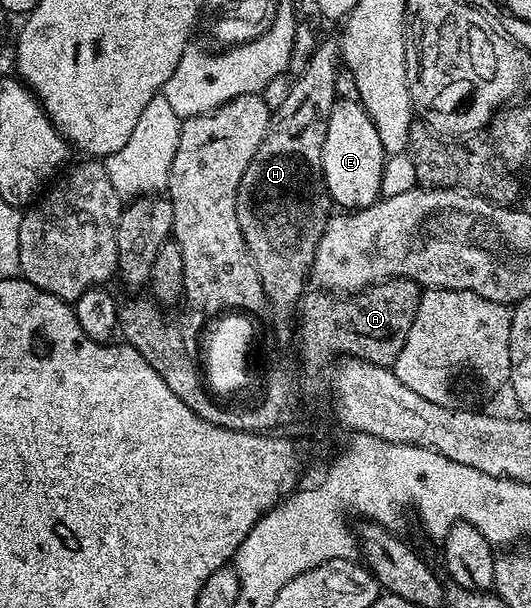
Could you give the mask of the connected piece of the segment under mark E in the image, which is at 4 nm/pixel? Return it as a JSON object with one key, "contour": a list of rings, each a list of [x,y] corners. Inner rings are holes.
{"contour":[[[341,98],[330,109],[319,174],[322,187],[340,209],[368,207],[381,198],[386,154],[374,121],[359,101]],[[325,187],[325,188],[324,188]]]}

